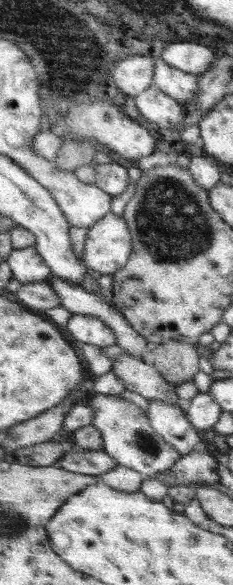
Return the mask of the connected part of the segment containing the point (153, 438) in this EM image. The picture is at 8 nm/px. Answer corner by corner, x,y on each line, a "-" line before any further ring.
88,394
86,404
94,410
92,426
96,426
102,432
104,438
104,450
116,458
122,466
138,470
144,478
164,474
166,470
174,468
182,454
152,426
150,414
144,412
140,406
124,400
122,396
104,396
104,394

